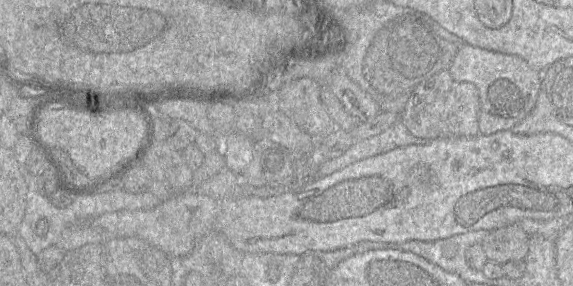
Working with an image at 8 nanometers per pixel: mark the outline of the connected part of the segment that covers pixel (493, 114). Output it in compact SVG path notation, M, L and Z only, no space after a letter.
M463 44L448 69L454 80L470 82L479 92L479 132L491 135L511 130L534 108L542 87L542 73L532 68L517 55L491 51L470 44Z

